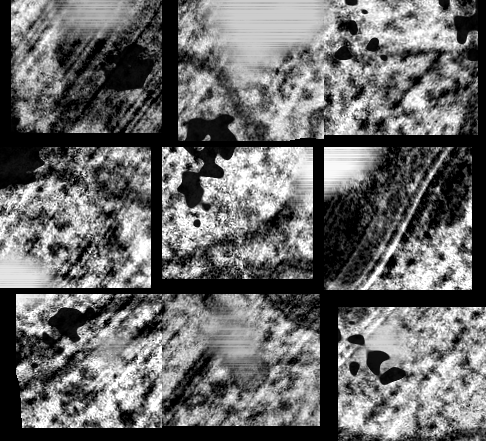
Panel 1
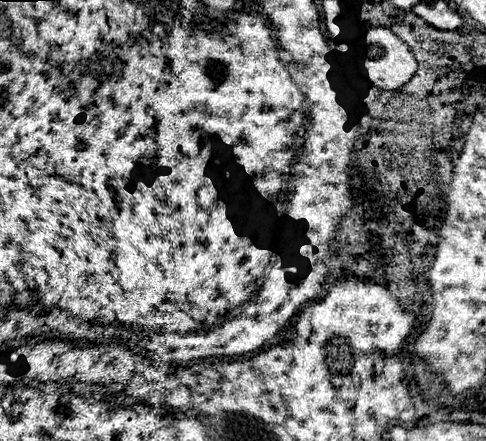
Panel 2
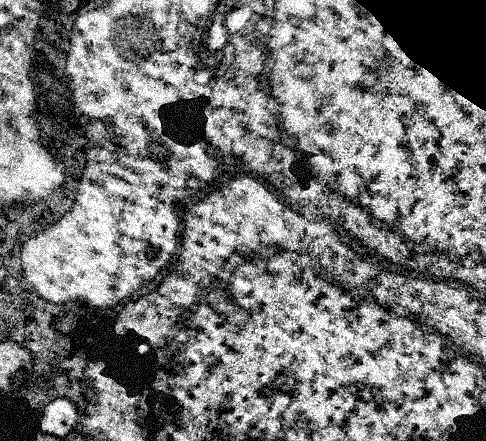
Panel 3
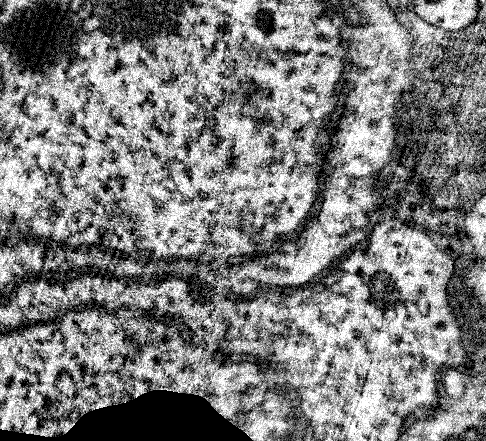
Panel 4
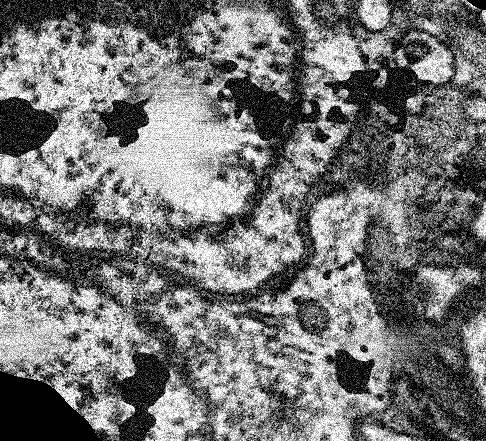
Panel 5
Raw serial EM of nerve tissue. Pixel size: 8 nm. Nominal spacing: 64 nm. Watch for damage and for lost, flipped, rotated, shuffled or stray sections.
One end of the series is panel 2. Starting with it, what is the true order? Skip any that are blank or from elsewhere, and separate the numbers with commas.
2, 4, 1, 5, 3

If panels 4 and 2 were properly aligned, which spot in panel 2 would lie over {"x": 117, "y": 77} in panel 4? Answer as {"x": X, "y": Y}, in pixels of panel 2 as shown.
{"x": 53, "y": 136}

